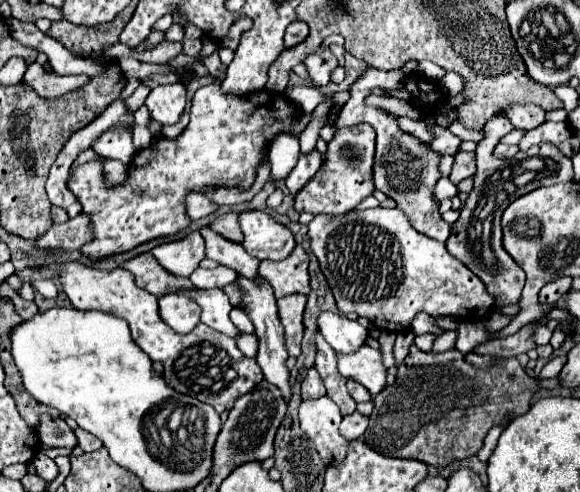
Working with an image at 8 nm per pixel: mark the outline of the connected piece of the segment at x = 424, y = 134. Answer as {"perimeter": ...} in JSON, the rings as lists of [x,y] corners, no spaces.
{"perimeter":[[[395,117],[395,119],[397,119],[397,123],[399,123],[399,127],[401,127],[403,131],[415,135],[417,139],[421,139],[421,141],[425,141],[425,143],[431,141],[431,135],[429,135],[429,131],[423,127],[423,121],[421,121],[421,119],[409,119],[409,117]]]}

